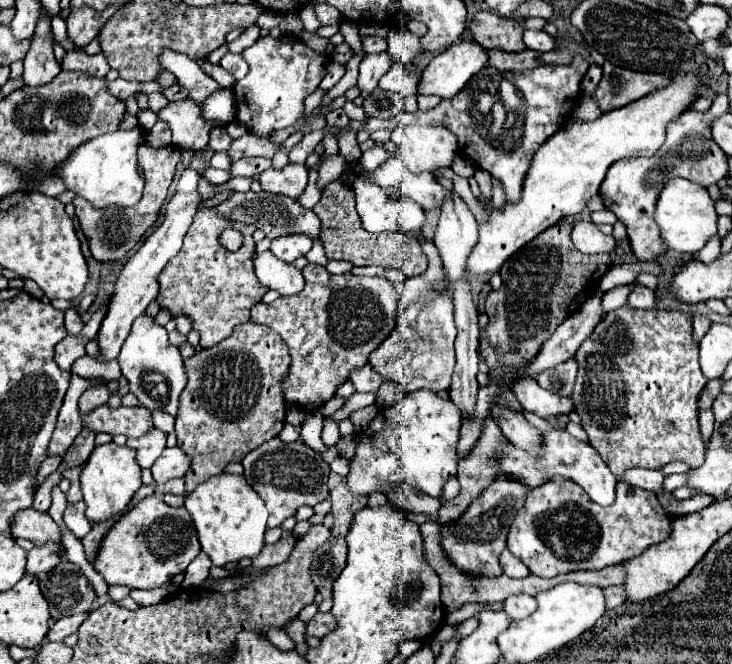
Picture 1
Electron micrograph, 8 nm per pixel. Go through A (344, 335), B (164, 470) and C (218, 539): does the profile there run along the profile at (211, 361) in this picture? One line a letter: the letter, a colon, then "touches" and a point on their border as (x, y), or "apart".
A: touches (287, 348)
B: touches (187, 456)
C: touches (203, 481)

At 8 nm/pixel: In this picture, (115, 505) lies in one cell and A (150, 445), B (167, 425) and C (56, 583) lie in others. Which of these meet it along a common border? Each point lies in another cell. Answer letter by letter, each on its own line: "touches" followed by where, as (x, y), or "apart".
A: touches (135, 455)
B: apart
C: apart

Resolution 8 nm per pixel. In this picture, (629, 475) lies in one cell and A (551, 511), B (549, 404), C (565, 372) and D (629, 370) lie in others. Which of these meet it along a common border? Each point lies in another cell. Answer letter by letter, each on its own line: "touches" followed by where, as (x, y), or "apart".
A: touches (636, 486)
B: apart
C: apart
D: touches (638, 467)

